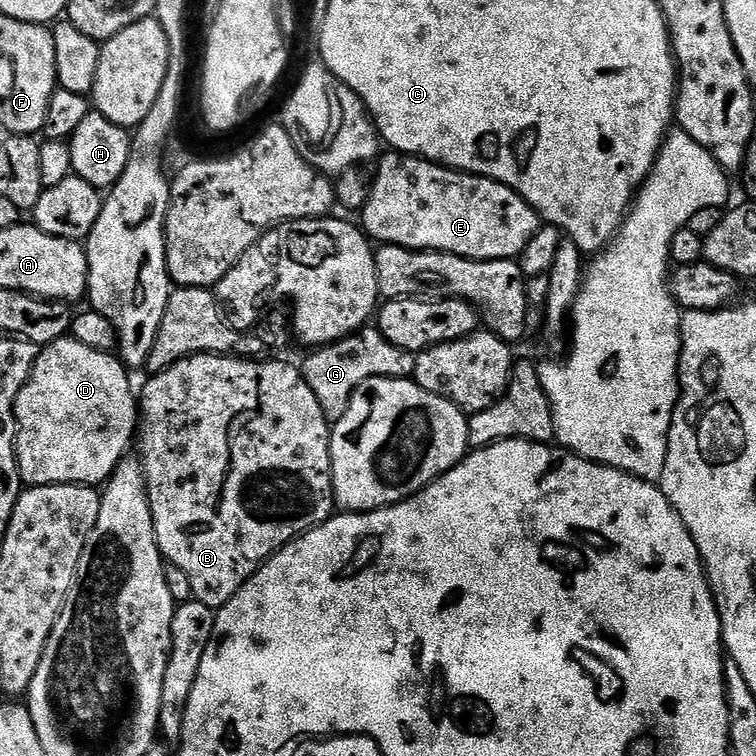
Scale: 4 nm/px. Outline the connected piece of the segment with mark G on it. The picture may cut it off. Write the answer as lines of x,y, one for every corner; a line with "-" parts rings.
365,326
351,336
344,336
307,354
309,356
302,363
304,380
310,390
314,390
314,398
318,398
318,406
322,406
322,414
329,425
337,424
342,414
346,414
350,398
362,382
383,376
389,376
392,380
407,380
416,370
417,353
402,350
394,346
394,342
386,342
380,329
375,326

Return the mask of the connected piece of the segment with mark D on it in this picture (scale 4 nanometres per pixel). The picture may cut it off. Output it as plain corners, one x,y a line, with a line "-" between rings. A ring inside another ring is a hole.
70,334
43,345
37,351
26,386
16,399
16,457
25,485
41,488
47,484
100,486
129,455
138,432
138,396
128,381
129,369
119,355
90,350

